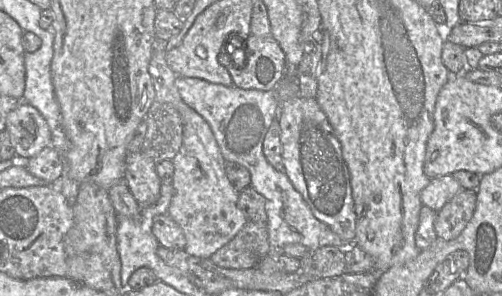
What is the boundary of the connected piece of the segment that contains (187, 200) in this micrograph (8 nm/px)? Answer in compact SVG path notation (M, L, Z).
M153 43L153 52L148 66L155 90L155 101L170 104L180 114L183 123L182 145L172 159L174 194L168 213L181 227L186 238L184 251L189 255L210 258L218 249L232 240L246 224L247 219L237 205L239 192L225 173L225 159L207 121L190 108L180 96L175 80L177 75L165 59L165 43Z

